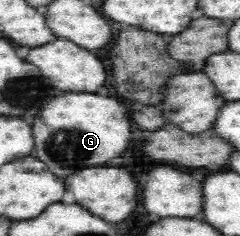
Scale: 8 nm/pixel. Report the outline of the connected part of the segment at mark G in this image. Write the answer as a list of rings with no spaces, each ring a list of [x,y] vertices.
[[[87,92],[61,94],[51,98],[51,104],[45,104],[43,110],[35,116],[33,126],[35,126],[34,136],[39,138],[39,146],[35,146],[35,156],[43,158],[43,162],[47,162],[47,166],[51,166],[51,170],[55,170],[55,174],[59,176],[69,176],[89,166],[101,166],[107,160],[121,156],[131,142],[131,120],[127,108],[121,102],[117,102],[117,98],[107,98],[107,96],[87,94]]]

